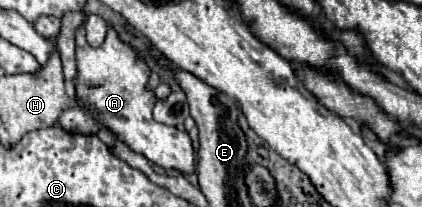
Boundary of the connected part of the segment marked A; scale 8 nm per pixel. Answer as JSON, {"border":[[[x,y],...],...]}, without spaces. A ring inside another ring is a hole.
{"border":[[[82,26],[76,30],[76,68],[76,98],[80,104],[86,104],[92,110],[104,128],[110,128],[118,140],[126,142],[134,152],[146,156],[164,170],[174,168],[182,174],[194,172],[194,148],[190,136],[174,126],[158,124],[152,118],[156,98],[154,92],[146,90],[150,70],[142,58],[138,58],[136,50],[124,44],[112,28],[108,30],[104,44],[98,48],[92,48],[86,42],[86,32]]]}

